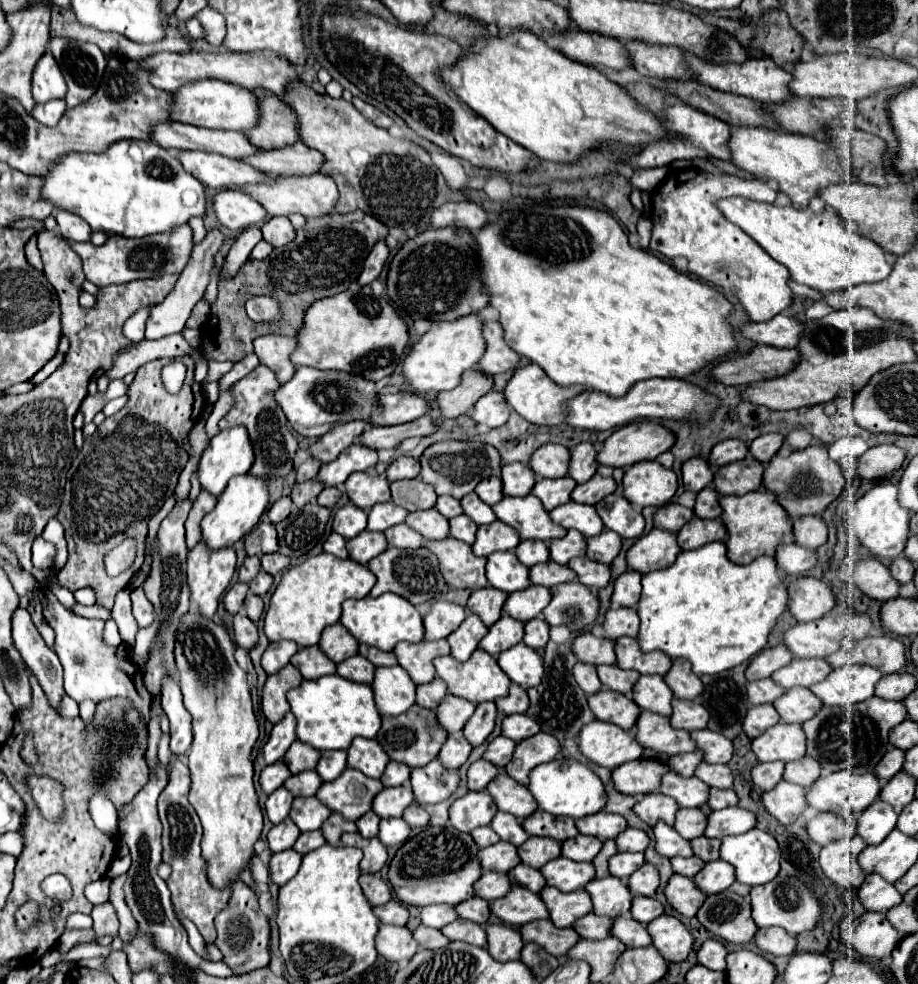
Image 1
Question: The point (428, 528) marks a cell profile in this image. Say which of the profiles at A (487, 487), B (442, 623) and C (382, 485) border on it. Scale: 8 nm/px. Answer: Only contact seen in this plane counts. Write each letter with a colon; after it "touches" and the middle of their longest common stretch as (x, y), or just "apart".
A: apart
B: apart
C: apart

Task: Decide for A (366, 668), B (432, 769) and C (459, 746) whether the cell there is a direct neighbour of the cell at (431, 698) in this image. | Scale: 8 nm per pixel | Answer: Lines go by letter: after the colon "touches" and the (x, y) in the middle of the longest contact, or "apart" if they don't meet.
A: apart
B: apart
C: apart

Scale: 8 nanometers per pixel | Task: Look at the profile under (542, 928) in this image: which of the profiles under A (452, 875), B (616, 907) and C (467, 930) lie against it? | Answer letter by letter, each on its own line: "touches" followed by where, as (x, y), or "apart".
A: apart
B: apart
C: apart

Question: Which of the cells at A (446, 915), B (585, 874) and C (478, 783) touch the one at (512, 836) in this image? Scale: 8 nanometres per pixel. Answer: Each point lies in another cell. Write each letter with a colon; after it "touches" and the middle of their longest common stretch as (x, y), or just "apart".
A: apart
B: apart
C: apart

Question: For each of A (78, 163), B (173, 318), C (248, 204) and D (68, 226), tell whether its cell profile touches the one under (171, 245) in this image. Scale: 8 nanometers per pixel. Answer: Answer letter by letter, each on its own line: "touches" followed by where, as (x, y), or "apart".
A: touches (149, 234)
B: touches (189, 259)
C: apart
D: touches (79, 241)

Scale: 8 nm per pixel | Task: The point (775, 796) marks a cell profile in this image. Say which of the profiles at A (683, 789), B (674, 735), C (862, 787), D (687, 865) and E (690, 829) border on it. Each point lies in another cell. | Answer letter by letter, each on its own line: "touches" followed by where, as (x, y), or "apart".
A: apart
B: apart
C: touches (806, 797)
D: apart
E: apart

